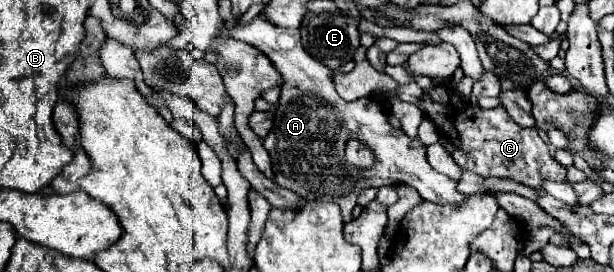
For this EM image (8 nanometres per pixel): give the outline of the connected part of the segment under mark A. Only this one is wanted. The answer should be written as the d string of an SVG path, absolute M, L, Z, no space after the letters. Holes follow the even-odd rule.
M256 16L250 24L222 22L220 30L228 30L232 38L238 38L270 56L274 68L282 72L286 84L282 84L280 104L274 114L274 126L264 138L264 148L270 154L274 184L286 188L306 200L330 200L342 208L344 222L352 220L352 208L356 196L366 188L380 188L390 184L410 184L424 200L436 204L460 204L466 196L456 190L458 182L432 170L426 160L426 146L408 138L402 130L388 124L388 112L372 98L358 98L346 102L338 96L332 70L314 60L300 44L300 32L292 28L278 28L270 20ZM354 138L374 152L376 160L368 170L356 170L348 164L344 150L346 142Z

